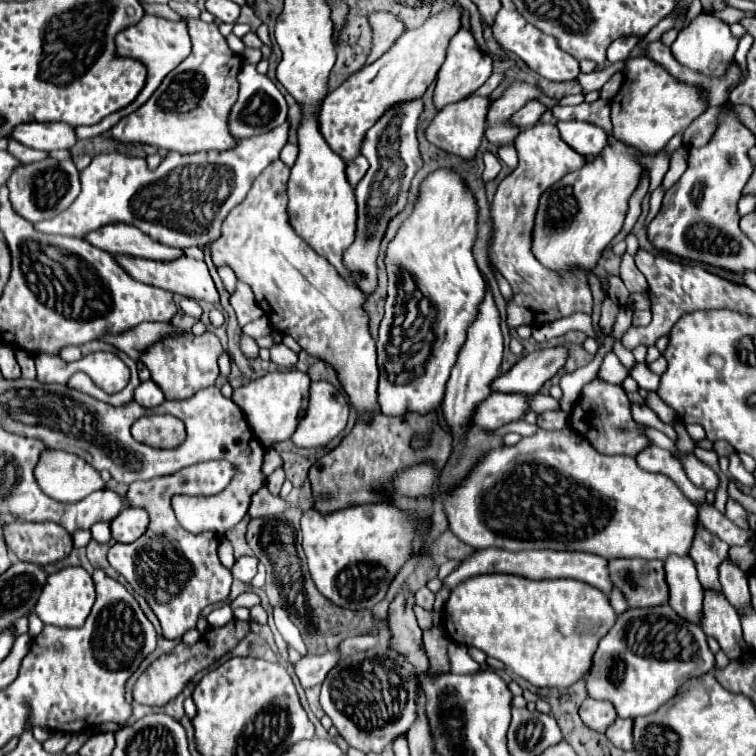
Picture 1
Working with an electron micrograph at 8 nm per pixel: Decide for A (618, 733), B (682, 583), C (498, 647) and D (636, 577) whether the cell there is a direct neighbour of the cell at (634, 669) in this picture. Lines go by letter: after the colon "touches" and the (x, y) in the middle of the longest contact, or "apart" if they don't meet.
A: touches (625, 718)
B: touches (681, 616)
C: touches (597, 645)
D: touches (648, 606)

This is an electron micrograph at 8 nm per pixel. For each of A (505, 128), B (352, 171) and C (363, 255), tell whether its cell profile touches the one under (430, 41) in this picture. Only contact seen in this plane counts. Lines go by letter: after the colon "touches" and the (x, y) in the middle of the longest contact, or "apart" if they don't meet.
A: apart
B: touches (353, 158)
C: touches (381, 117)

